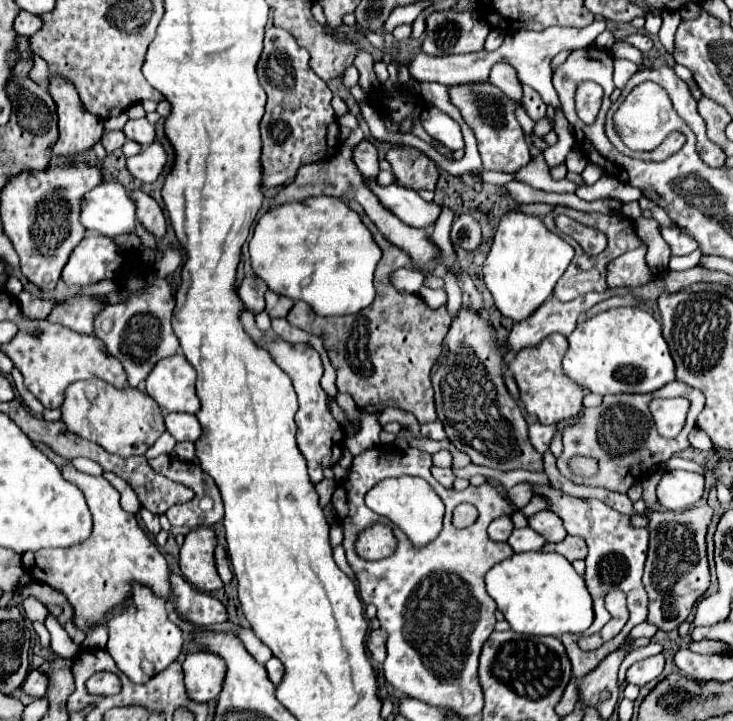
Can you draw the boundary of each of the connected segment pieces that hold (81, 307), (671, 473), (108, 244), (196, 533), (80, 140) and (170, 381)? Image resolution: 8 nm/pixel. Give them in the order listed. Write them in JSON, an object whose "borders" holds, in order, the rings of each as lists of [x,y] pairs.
{"borders":[[[[75,294],[73,298],[57,304],[47,316],[49,322],[67,326],[79,334],[93,334],[93,318],[105,304],[93,296]]],[[[667,470],[657,486],[659,504],[669,510],[687,510],[701,500],[705,478],[687,470]]],[[[87,232],[83,242],[79,242],[79,246],[71,252],[61,280],[67,286],[87,286],[105,278],[115,278],[123,260],[123,252],[111,238]]],[[[197,528],[185,536],[181,546],[179,566],[183,576],[199,590],[213,592],[223,588],[223,580],[217,574],[213,550],[217,546],[217,538],[211,528]]],[[[51,76],[49,92],[59,116],[59,140],[53,146],[53,154],[73,156],[91,150],[103,134],[103,120],[85,110],[77,90],[65,78]]],[[[175,354],[157,362],[149,374],[147,394],[167,412],[191,412],[199,410],[199,398],[195,394],[195,368]]]]}

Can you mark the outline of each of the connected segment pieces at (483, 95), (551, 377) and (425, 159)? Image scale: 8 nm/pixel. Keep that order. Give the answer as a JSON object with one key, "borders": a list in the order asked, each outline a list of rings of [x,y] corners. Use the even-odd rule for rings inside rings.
{"borders":[[[[469,82],[467,86],[451,86],[449,88],[449,100],[451,100],[453,106],[457,106],[461,110],[461,118],[473,130],[481,160],[485,160],[483,162],[485,170],[515,172],[515,170],[519,170],[521,166],[525,166],[531,160],[525,136],[521,136],[523,128],[515,118],[517,104],[511,98],[507,98],[495,84],[489,84],[489,82],[473,82],[471,84]],[[459,92],[465,92],[467,96],[459,96]],[[493,160],[495,160],[495,164],[493,164]]],[[[551,334],[539,346],[519,350],[515,360],[509,364],[509,370],[515,376],[515,382],[521,392],[521,402],[527,408],[527,414],[535,414],[541,424],[555,424],[559,420],[577,416],[579,410],[583,408],[581,400],[587,394],[587,390],[573,382],[571,378],[567,378],[561,368],[561,360],[567,348],[569,342],[563,334]]],[[[391,144],[387,152],[387,162],[401,186],[413,190],[435,190],[439,180],[437,164],[421,150],[405,144]]]]}

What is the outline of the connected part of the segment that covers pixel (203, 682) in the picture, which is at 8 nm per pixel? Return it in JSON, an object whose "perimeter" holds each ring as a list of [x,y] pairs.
{"perimeter":[[[207,650],[187,654],[183,662],[187,694],[195,702],[209,702],[217,698],[223,686],[225,670],[225,662]]]}

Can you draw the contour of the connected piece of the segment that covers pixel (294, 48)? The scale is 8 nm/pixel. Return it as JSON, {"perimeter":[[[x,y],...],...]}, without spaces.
{"perimeter":[[[267,26],[265,48],[257,62],[259,84],[267,94],[265,116],[259,122],[261,128],[261,170],[263,188],[281,186],[291,182],[297,170],[305,164],[327,160],[337,152],[339,122],[331,108],[329,86],[311,72],[309,54],[297,40],[283,28]]]}

